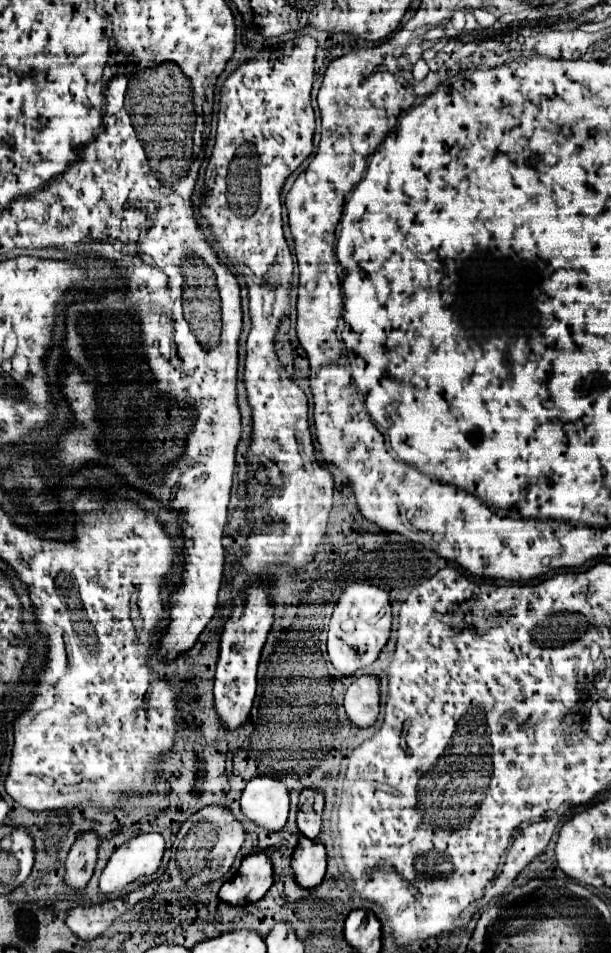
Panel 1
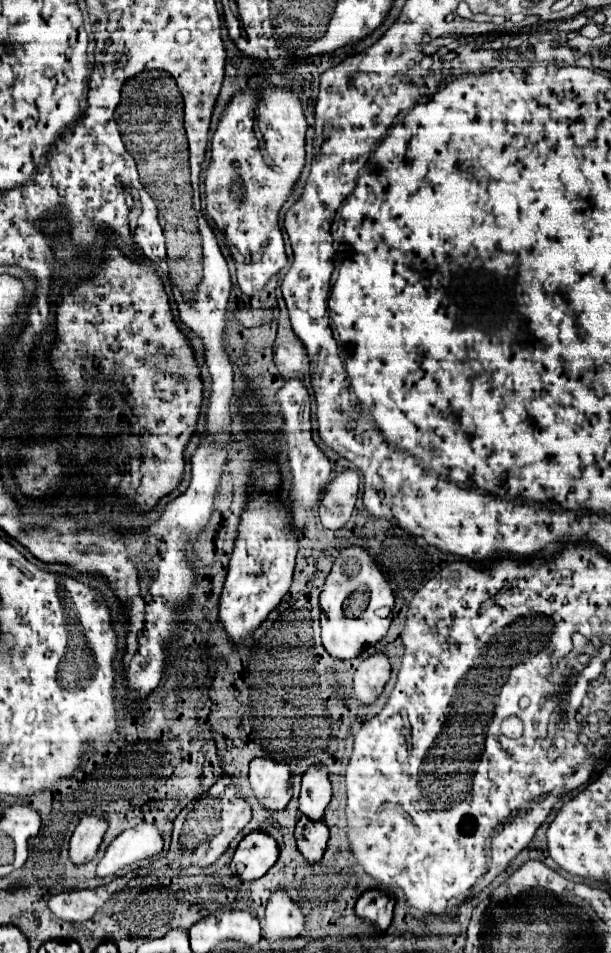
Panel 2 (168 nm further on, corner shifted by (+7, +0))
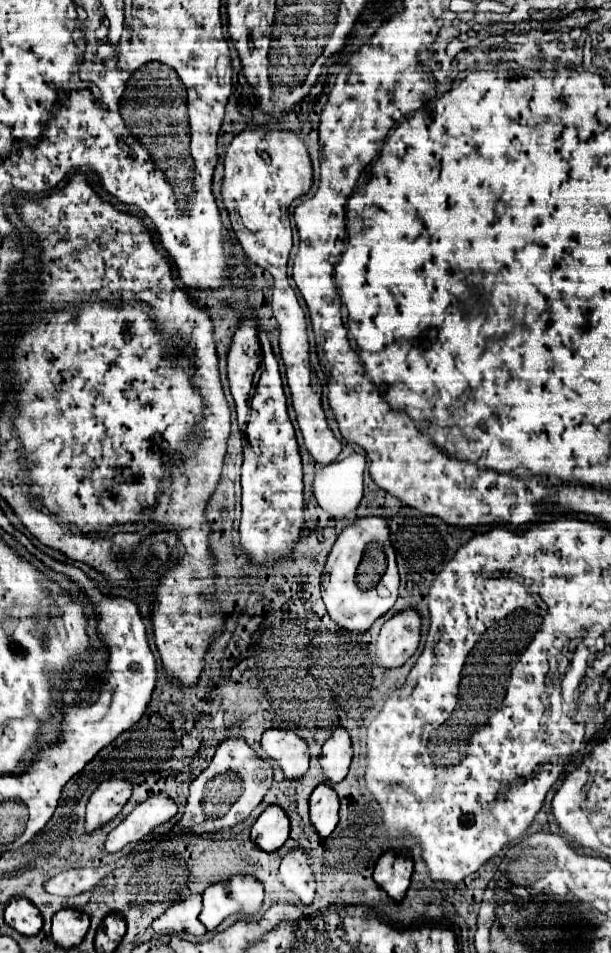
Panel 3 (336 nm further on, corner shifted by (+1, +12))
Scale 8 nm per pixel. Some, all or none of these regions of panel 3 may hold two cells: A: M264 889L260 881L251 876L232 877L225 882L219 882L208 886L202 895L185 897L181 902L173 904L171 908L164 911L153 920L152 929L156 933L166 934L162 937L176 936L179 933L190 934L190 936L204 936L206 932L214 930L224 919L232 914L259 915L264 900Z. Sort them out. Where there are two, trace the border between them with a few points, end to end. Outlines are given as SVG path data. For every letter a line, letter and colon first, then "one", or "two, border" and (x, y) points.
A: two, border (201, 895), (202, 905), (198, 919), (207, 931)

